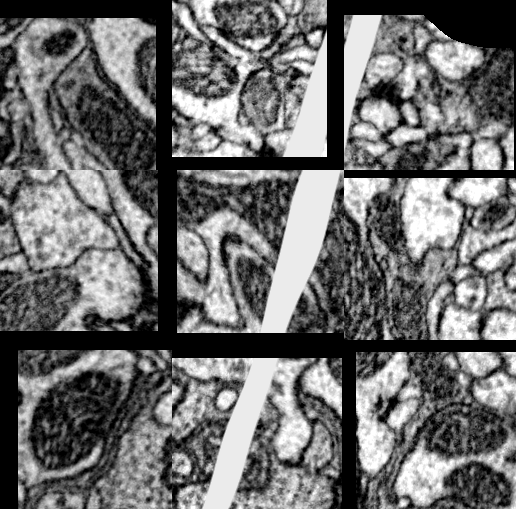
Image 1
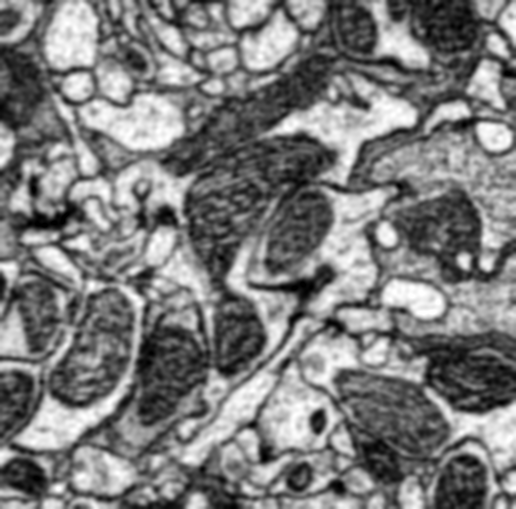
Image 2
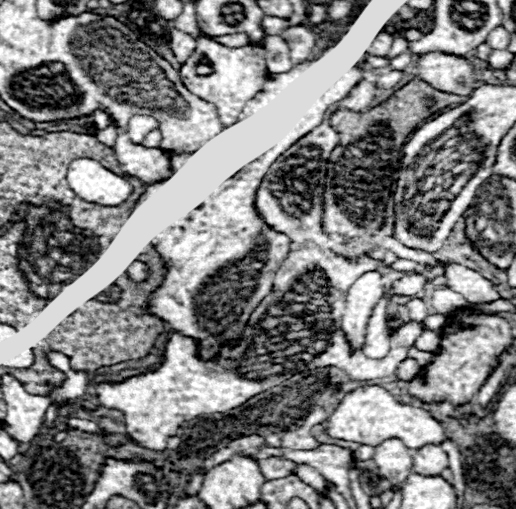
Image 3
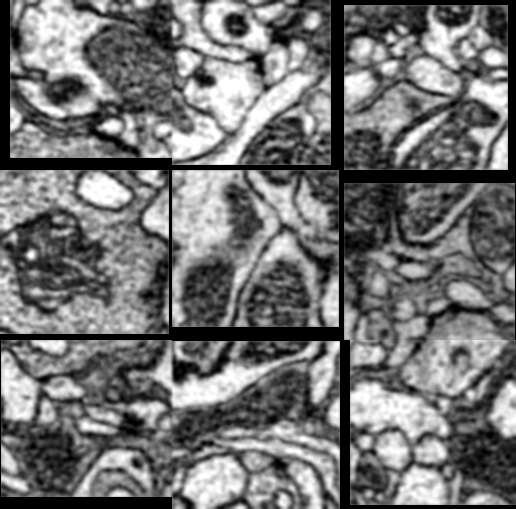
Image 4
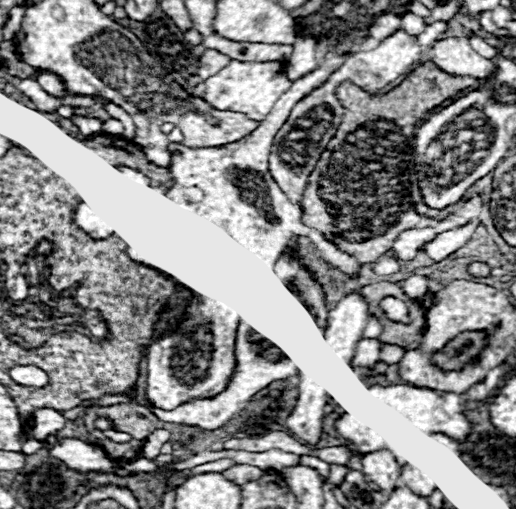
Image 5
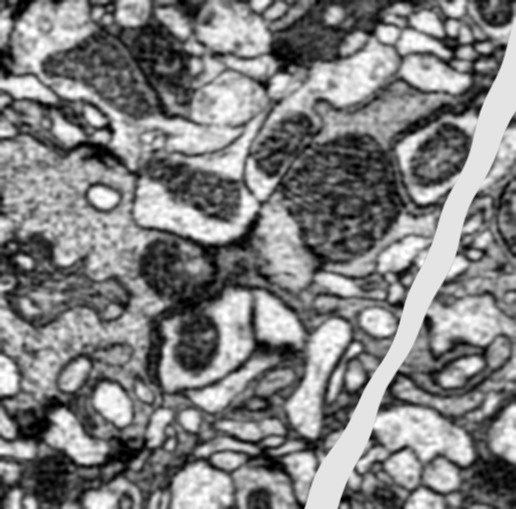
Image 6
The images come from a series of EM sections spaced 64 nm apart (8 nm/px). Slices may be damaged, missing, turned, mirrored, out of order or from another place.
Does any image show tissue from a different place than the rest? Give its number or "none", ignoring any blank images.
none

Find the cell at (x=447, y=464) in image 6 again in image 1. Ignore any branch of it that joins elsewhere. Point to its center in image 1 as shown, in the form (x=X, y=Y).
(x=487, y=158)

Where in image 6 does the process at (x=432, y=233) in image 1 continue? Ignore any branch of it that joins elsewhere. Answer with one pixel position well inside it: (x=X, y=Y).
(x=423, y=428)

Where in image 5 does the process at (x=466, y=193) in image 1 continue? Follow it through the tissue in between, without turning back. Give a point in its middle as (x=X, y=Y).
(x=382, y=468)

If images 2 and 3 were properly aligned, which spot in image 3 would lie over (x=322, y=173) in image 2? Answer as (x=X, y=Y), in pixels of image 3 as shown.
(x=195, y=339)

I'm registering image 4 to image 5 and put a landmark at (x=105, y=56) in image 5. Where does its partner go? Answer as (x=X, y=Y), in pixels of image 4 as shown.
(x=107, y=54)

